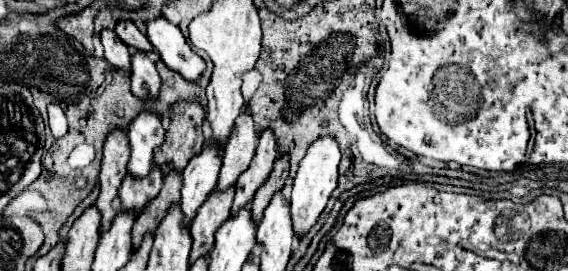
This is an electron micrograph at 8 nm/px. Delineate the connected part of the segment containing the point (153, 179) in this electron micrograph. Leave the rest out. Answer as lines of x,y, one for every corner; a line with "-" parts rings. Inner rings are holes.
152,165
152,171
144,179
132,179
132,175
126,173
124,183
120,185
120,199
122,199
122,209
136,211
140,213
142,207
160,193
164,175
160,175
160,167

